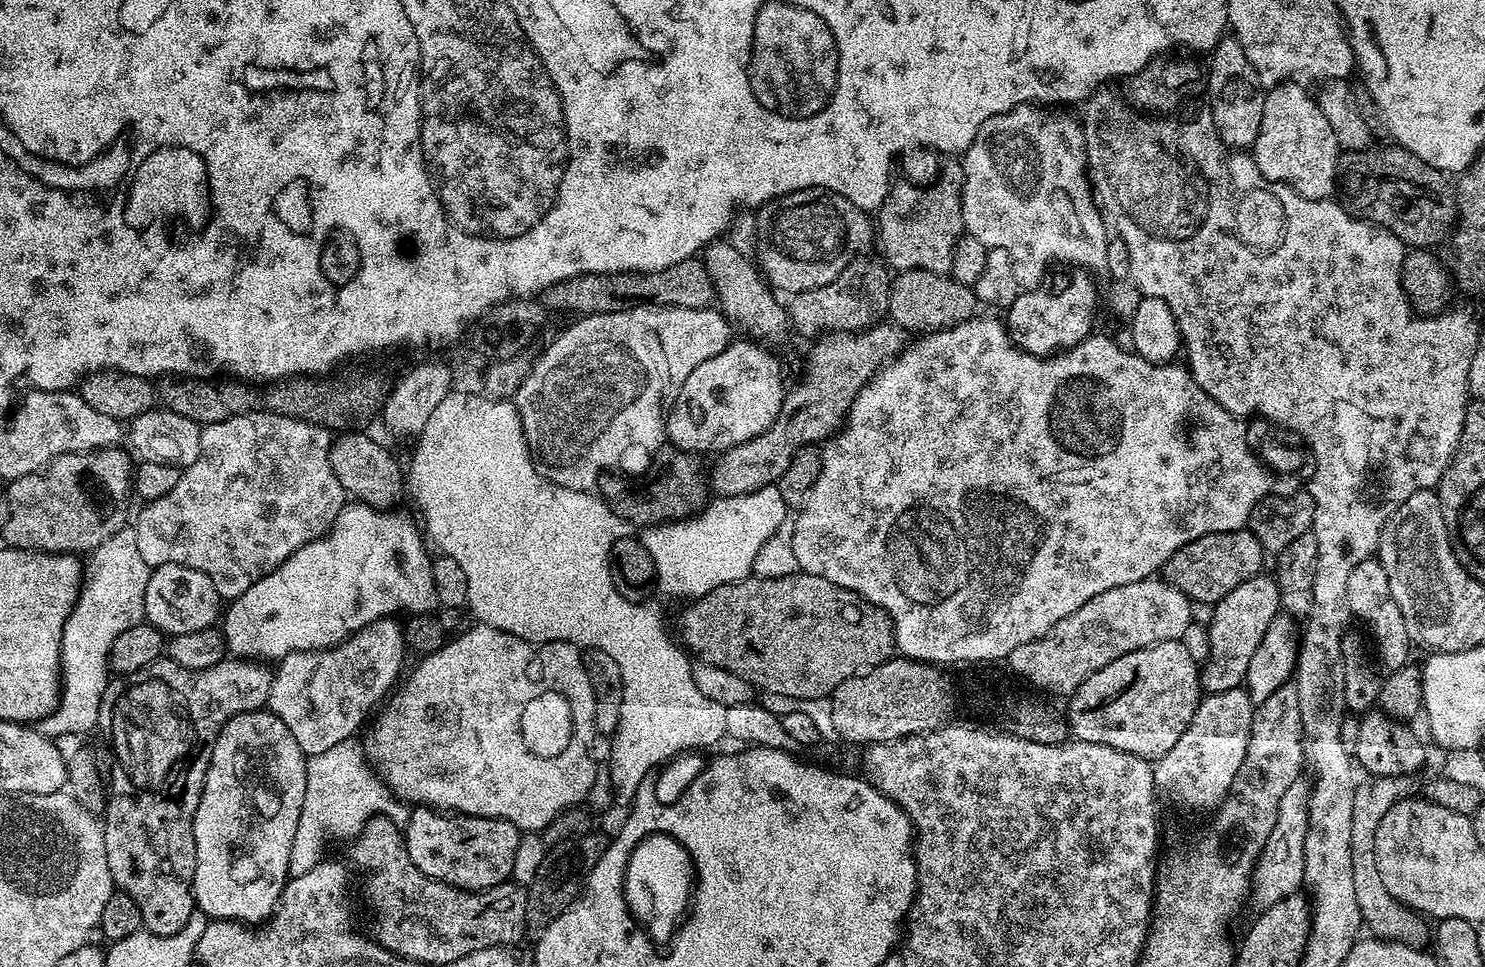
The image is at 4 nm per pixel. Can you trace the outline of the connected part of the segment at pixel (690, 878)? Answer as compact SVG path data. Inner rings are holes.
M652 828L652 832L644 832L644 836L636 836L636 848L632 848L632 856L628 856L625 864L616 864L616 868L624 868L624 878L620 879L620 888L624 888L624 908L644 924L644 932L664 932L660 924L676 924L680 920L680 928L688 924L688 916L692 916L692 904L696 904L696 892L700 892L700 864L696 864L696 856L692 856L692 848L680 840L680 836L672 836L672 832L664 832L664 828Z

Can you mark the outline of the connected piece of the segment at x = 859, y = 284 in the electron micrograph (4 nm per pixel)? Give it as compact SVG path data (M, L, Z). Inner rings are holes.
M857 258L847 264L842 274L838 274L838 278L834 278L834 282L826 286L795 293L791 297L792 305L789 303L786 308L791 327L795 331L797 328L804 336L816 338L830 332L864 332L881 323L889 315L890 292L887 287L880 288L886 268L879 259L864 259L868 258ZM872 292L876 292L876 300L872 297Z

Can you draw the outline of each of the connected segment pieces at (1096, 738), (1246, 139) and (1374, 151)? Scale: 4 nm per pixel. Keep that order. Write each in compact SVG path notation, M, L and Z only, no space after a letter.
M1163 640L1154 646L1122 654L1122 658L1114 658L1114 662L1090 674L1090 678L1086 678L1086 682L1082 682L1082 686L1078 686L1078 690L1067 697L1066 719L1069 733L1082 742L1110 746L1149 762L1161 760L1167 752L1174 750L1174 742L1178 742L1178 738L1186 734L1198 710L1202 699L1200 674L1198 662L1190 658L1183 640Z
M1234 36L1221 37L1212 50L1210 66L1206 68L1206 88L1210 98L1209 113L1215 122L1221 140L1234 150L1251 147L1261 128L1265 89L1246 52Z
M1372 146L1363 152L1348 152L1342 160L1342 171L1338 184L1344 188L1343 203L1358 220L1366 220L1379 228L1390 230L1409 249L1435 249L1435 244L1443 245L1451 237L1458 219L1456 211L1456 193L1453 185L1448 185L1449 177L1434 166L1422 162L1410 150L1399 146L1377 148Z

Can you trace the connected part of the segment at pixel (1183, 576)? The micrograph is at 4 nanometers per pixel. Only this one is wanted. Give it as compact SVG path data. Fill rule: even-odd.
M1247 527L1239 528L1237 532L1219 532L1206 534L1173 554L1162 569L1163 579L1173 584L1182 594L1195 603L1215 606L1219 600L1226 598L1234 586L1242 586L1252 576L1261 571L1266 553L1264 548L1249 532Z

